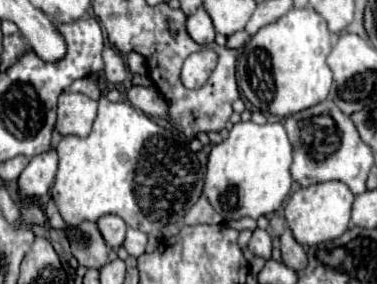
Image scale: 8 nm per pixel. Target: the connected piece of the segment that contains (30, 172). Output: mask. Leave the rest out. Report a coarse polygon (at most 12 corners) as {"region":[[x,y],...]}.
{"region":[[54,149],[30,159],[18,177],[18,193],[44,197],[54,183]]}

